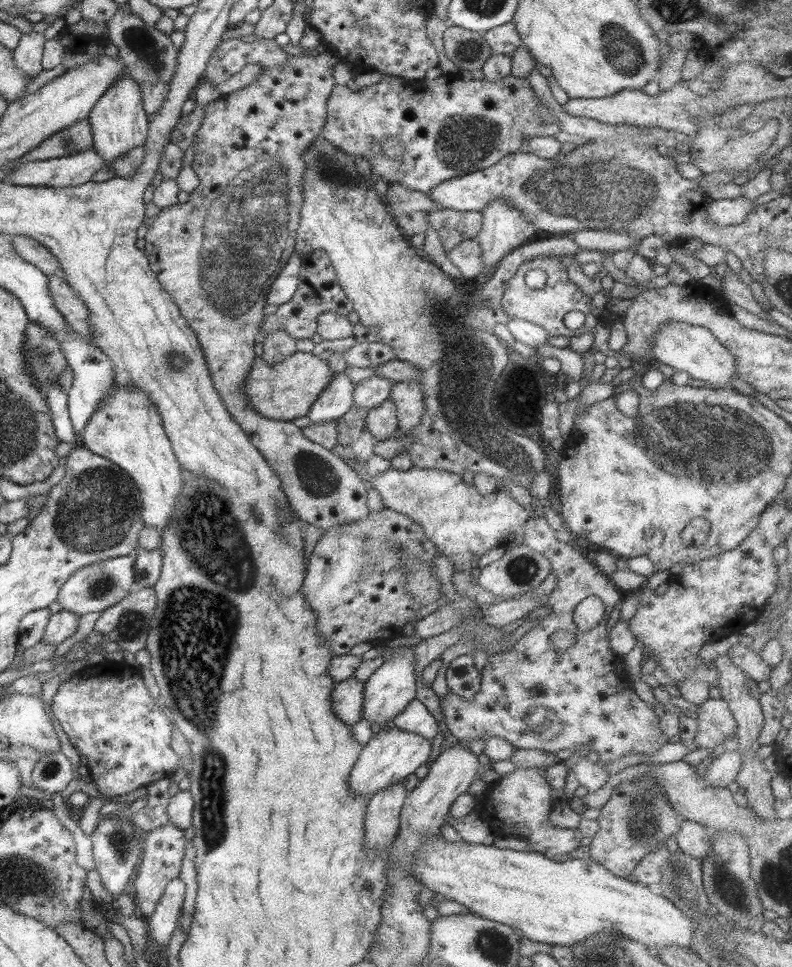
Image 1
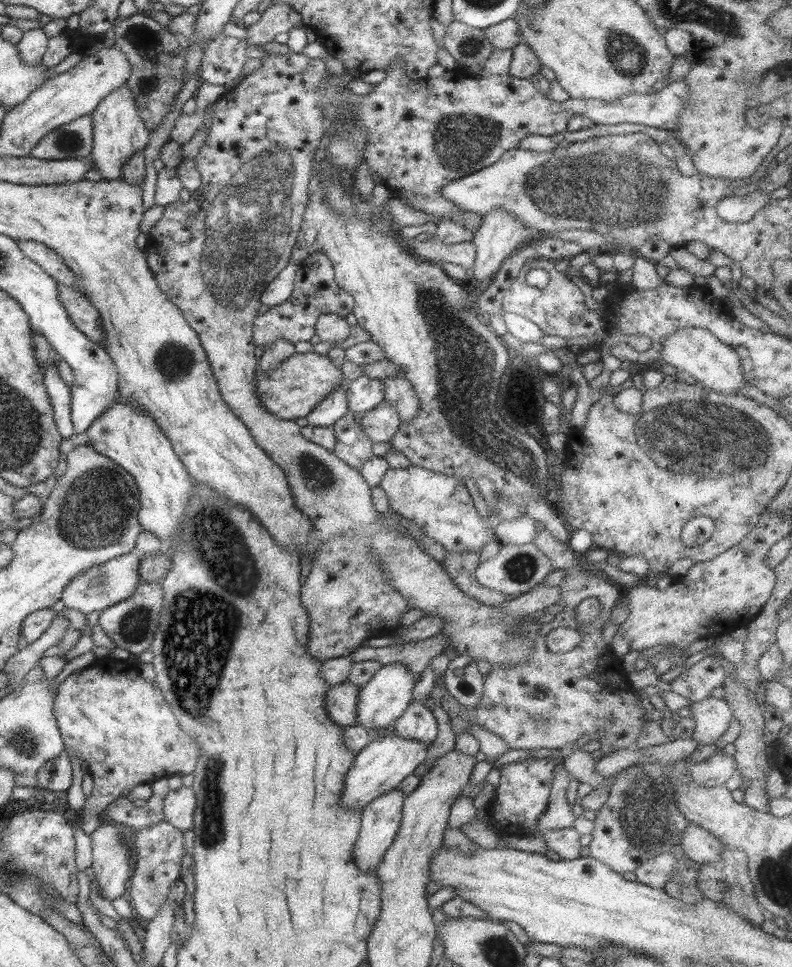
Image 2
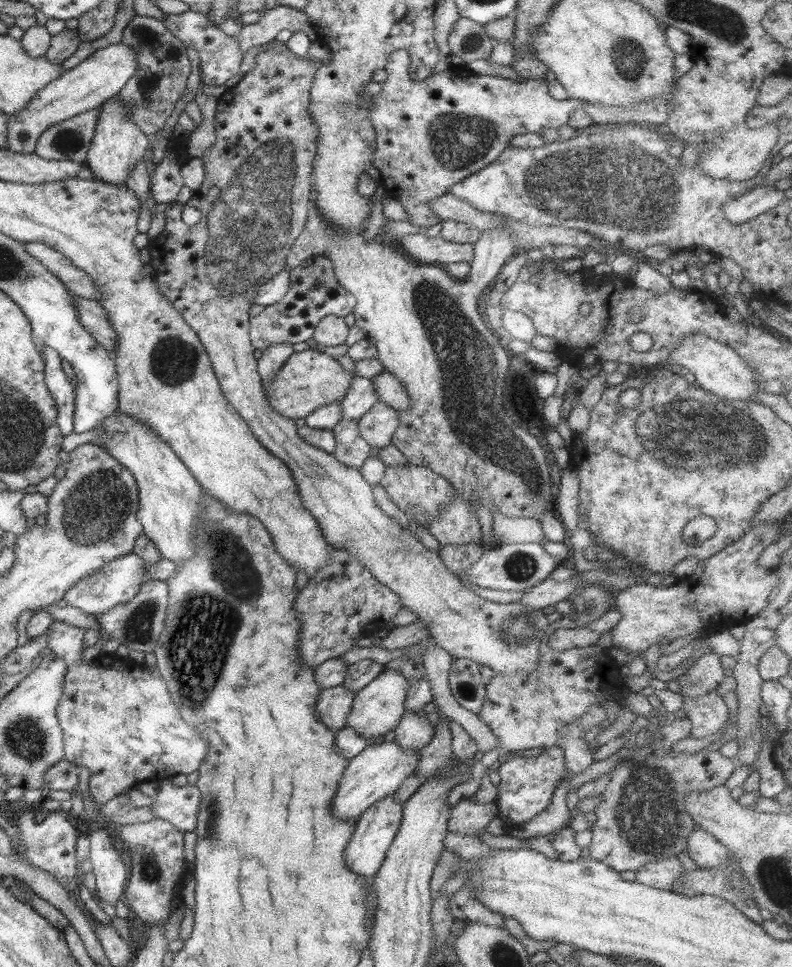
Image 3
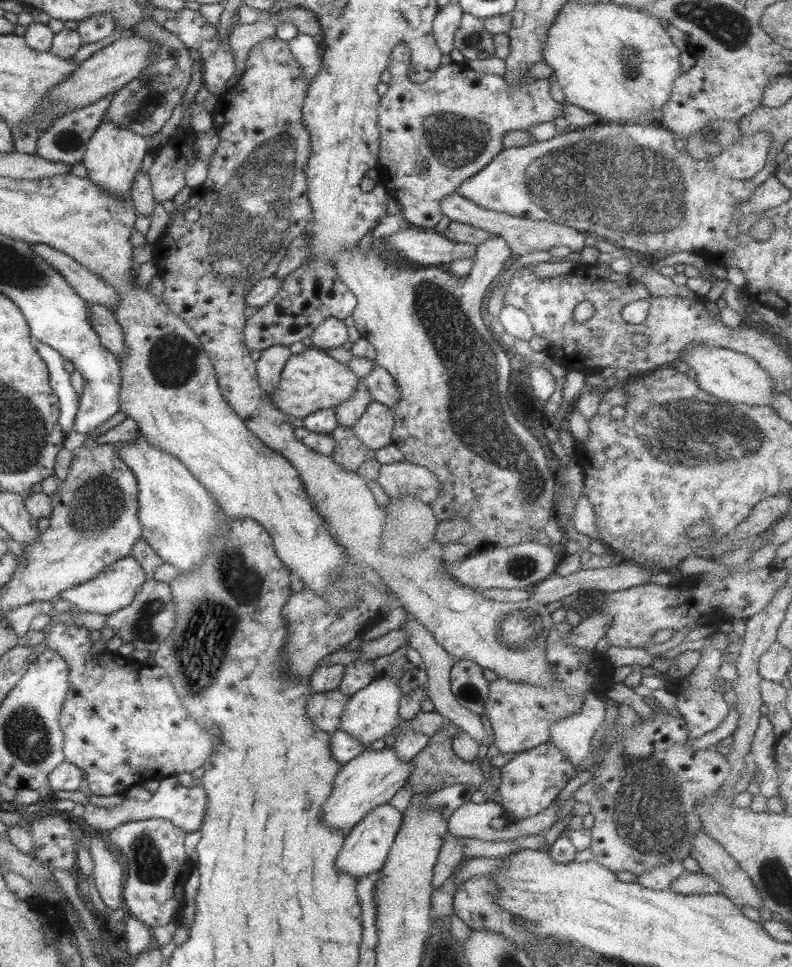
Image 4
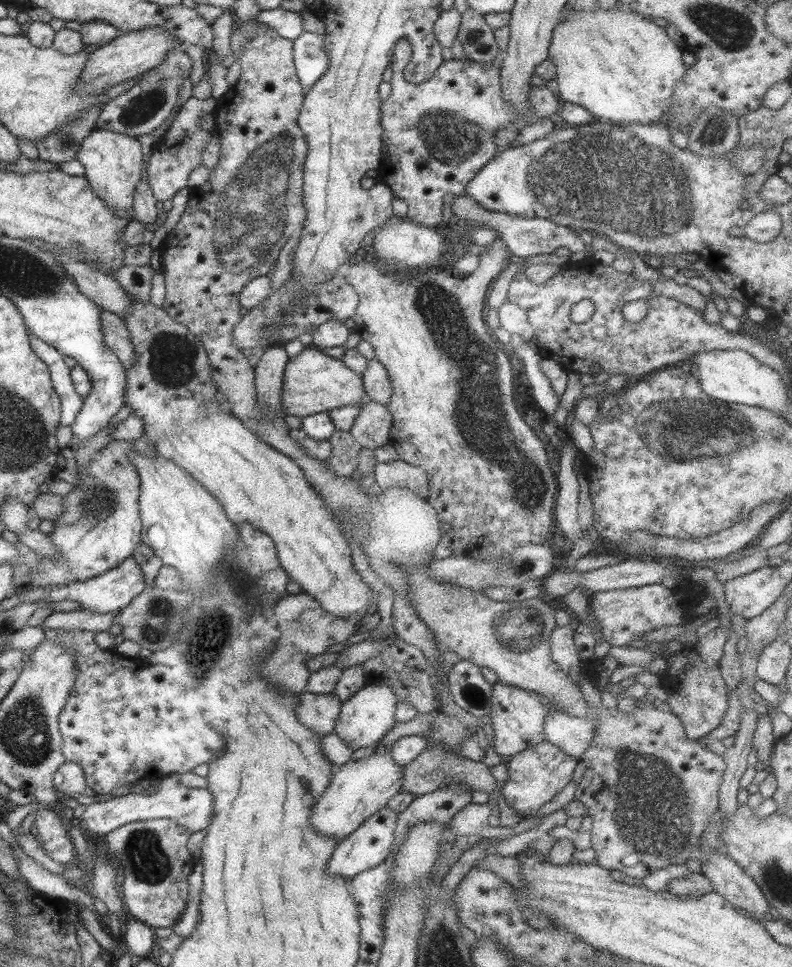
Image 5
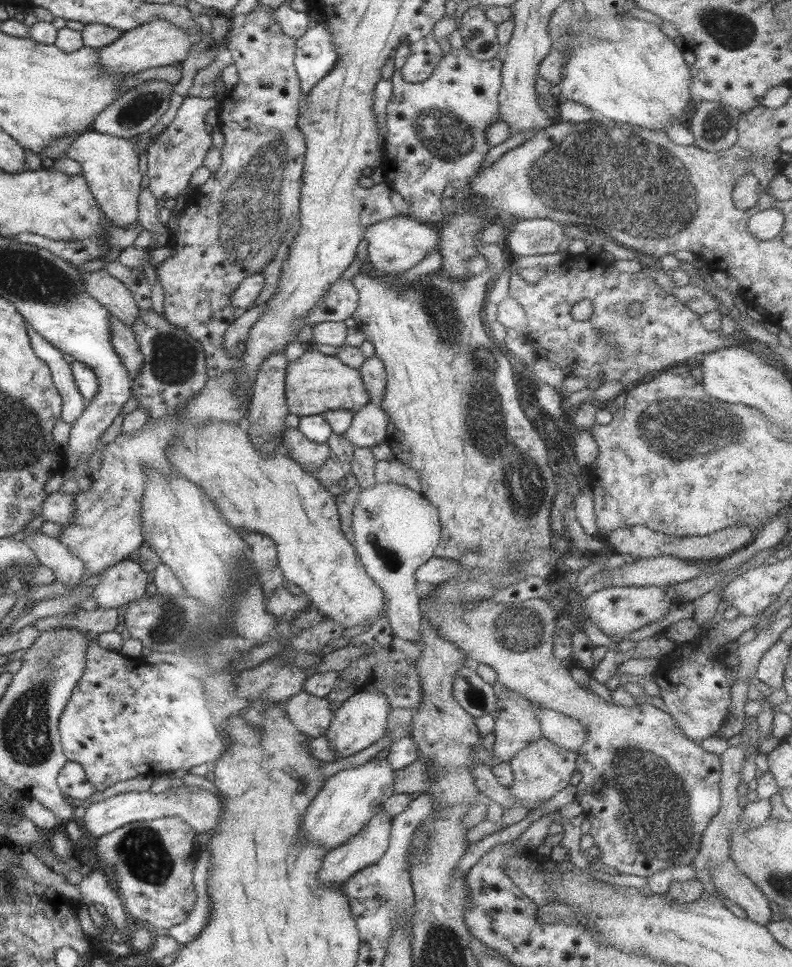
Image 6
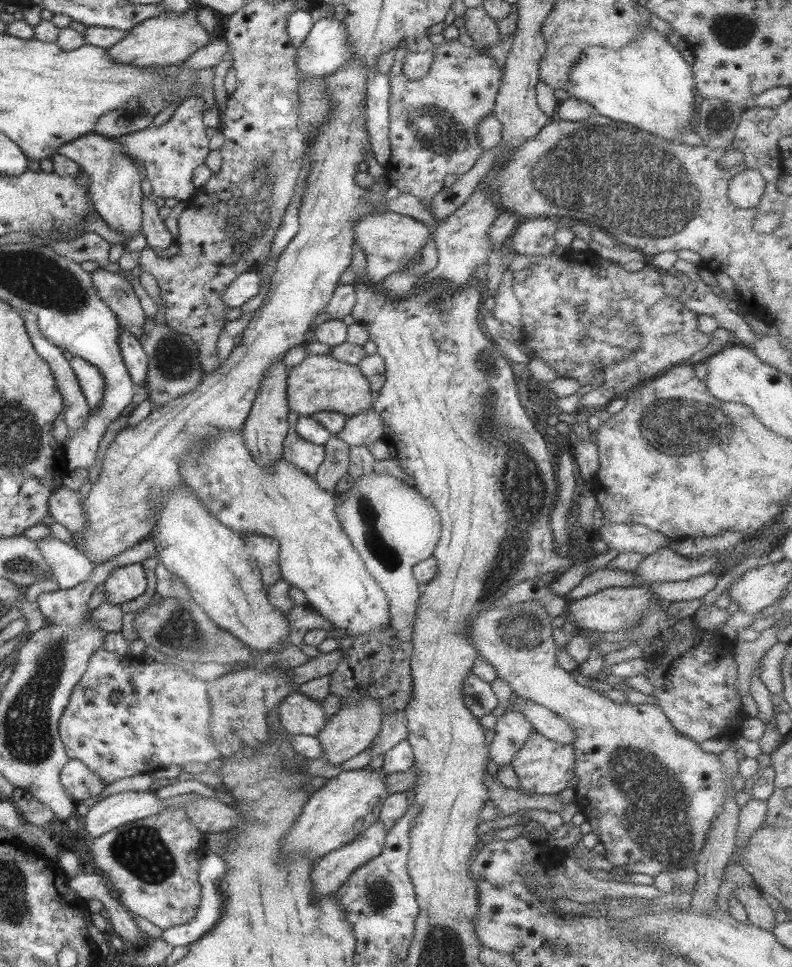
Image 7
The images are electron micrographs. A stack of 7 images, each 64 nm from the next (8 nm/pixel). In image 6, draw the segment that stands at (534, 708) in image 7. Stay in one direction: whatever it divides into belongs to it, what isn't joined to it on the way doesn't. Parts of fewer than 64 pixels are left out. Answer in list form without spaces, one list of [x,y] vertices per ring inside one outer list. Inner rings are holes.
[[[541,707],[537,717],[541,724],[541,736],[568,751],[577,752],[589,739],[588,729],[582,723],[561,712]]]

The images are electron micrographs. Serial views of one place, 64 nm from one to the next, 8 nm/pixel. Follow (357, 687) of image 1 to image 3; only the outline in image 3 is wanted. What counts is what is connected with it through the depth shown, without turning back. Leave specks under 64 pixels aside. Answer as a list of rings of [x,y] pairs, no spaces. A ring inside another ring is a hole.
[[[344,685],[328,687],[321,691],[315,711],[330,730],[337,732],[347,726],[355,693]]]

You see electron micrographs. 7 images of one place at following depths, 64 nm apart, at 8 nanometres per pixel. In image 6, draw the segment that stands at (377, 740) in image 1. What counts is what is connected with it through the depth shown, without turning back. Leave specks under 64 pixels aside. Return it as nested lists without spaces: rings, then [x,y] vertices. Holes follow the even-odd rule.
[[[374,758],[365,764],[339,770],[331,777],[327,777],[323,789],[305,814],[301,828],[303,839],[316,841],[330,851],[338,848],[358,834],[358,831],[382,810],[386,800],[395,793],[395,778],[395,770],[386,758]]]

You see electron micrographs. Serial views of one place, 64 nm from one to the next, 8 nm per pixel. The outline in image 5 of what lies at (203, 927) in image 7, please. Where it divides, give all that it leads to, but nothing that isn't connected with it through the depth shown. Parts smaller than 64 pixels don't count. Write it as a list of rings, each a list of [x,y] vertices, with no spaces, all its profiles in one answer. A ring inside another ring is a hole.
[[[198,859],[192,874],[188,876],[188,885],[190,885],[188,886],[188,908],[184,912],[184,916],[172,928],[184,940],[190,936],[194,927],[198,924],[198,918],[200,918],[200,894],[202,894],[203,874],[202,863]]]

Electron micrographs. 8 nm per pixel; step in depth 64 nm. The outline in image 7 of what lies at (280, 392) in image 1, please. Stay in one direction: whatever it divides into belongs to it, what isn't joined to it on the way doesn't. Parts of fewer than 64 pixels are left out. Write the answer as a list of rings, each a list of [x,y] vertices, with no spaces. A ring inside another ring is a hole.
[[[307,354],[301,363],[287,371],[289,409],[300,417],[312,417],[320,412],[338,412],[350,417],[372,410],[375,403],[374,394],[358,365],[339,361],[332,355]]]

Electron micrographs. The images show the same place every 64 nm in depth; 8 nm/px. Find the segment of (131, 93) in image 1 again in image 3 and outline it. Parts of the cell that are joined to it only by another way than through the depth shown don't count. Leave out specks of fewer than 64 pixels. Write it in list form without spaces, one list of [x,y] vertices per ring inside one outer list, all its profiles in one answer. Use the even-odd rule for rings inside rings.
[[[118,95],[106,99],[102,103],[90,150],[84,162],[94,173],[94,180],[116,186],[125,185],[133,164],[144,157],[151,137],[144,134],[127,114],[129,112]]]

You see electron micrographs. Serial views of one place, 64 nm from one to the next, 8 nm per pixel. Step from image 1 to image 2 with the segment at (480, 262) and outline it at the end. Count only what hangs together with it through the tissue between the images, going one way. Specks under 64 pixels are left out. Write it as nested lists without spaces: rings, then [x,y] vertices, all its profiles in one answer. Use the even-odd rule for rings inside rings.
[[[415,238],[408,239],[408,249],[421,260],[431,261],[432,263],[446,261],[459,264],[462,268],[471,272],[477,257],[477,248],[473,241],[459,242],[458,244],[444,244],[439,240],[424,242],[417,241]]]

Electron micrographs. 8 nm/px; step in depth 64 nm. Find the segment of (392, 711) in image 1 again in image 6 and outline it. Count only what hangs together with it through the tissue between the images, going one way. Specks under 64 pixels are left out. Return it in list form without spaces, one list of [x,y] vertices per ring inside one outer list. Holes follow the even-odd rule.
[[[378,691],[357,692],[344,701],[342,706],[335,710],[334,718],[326,734],[326,737],[330,739],[330,746],[338,751],[338,760],[356,754],[378,742],[380,738],[384,738],[391,709],[388,695]]]

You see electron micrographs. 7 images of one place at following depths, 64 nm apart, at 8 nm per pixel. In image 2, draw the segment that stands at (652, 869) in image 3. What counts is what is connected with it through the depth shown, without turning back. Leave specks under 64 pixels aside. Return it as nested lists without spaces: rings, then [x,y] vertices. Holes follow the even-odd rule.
[[[663,852],[651,859],[646,859],[636,868],[636,881],[652,889],[663,888],[668,878],[674,874],[677,859],[672,852]]]

